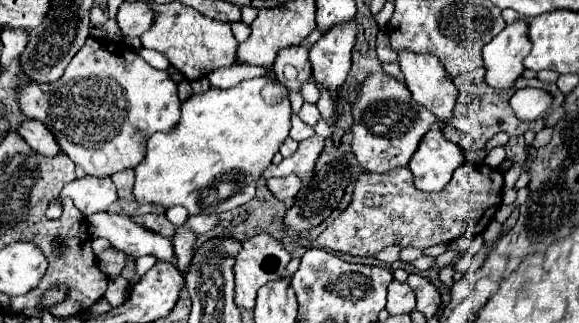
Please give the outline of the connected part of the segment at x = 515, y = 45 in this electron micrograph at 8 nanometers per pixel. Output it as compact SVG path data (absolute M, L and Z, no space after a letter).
M518 18L506 24L500 36L494 36L482 50L486 82L492 88L510 88L516 78L522 76L522 58L530 52L532 40L528 40L528 20Z

